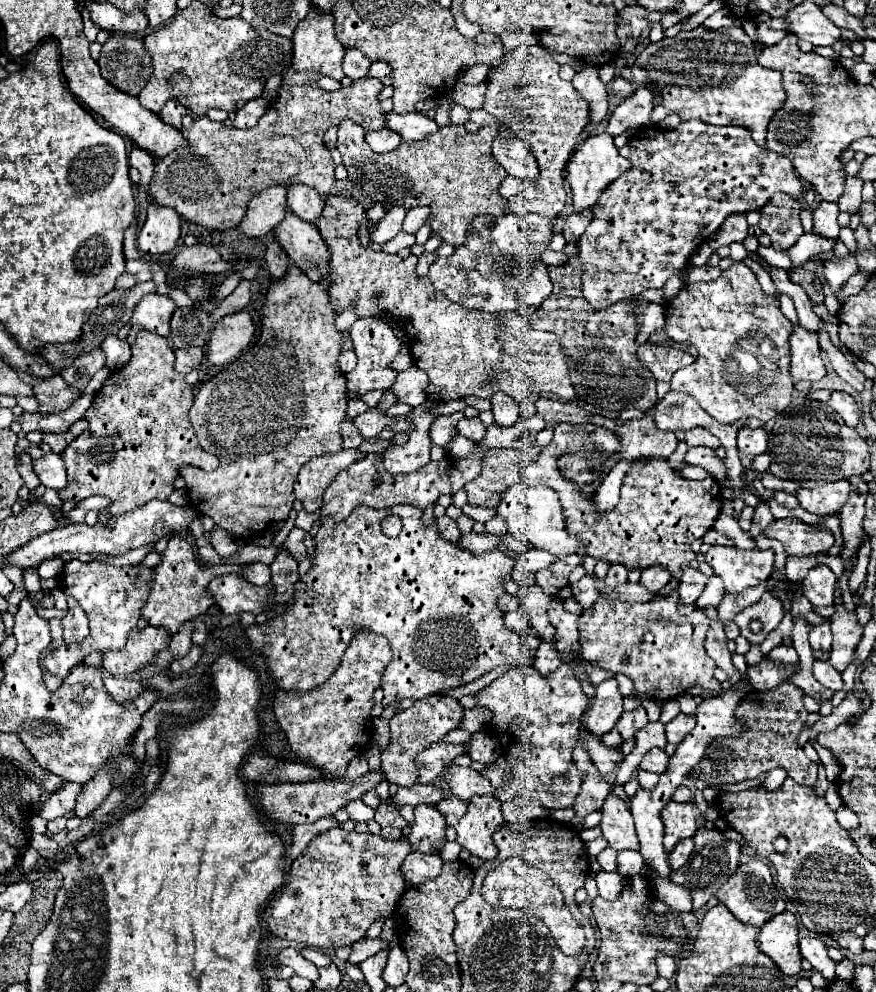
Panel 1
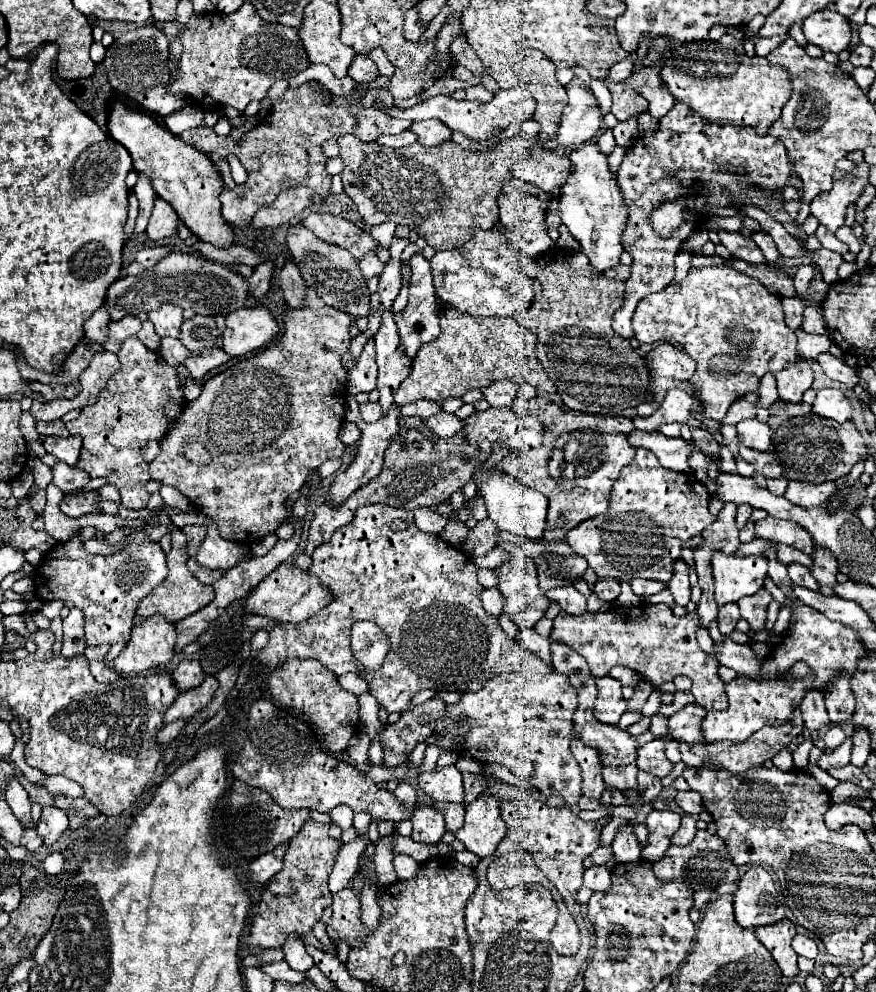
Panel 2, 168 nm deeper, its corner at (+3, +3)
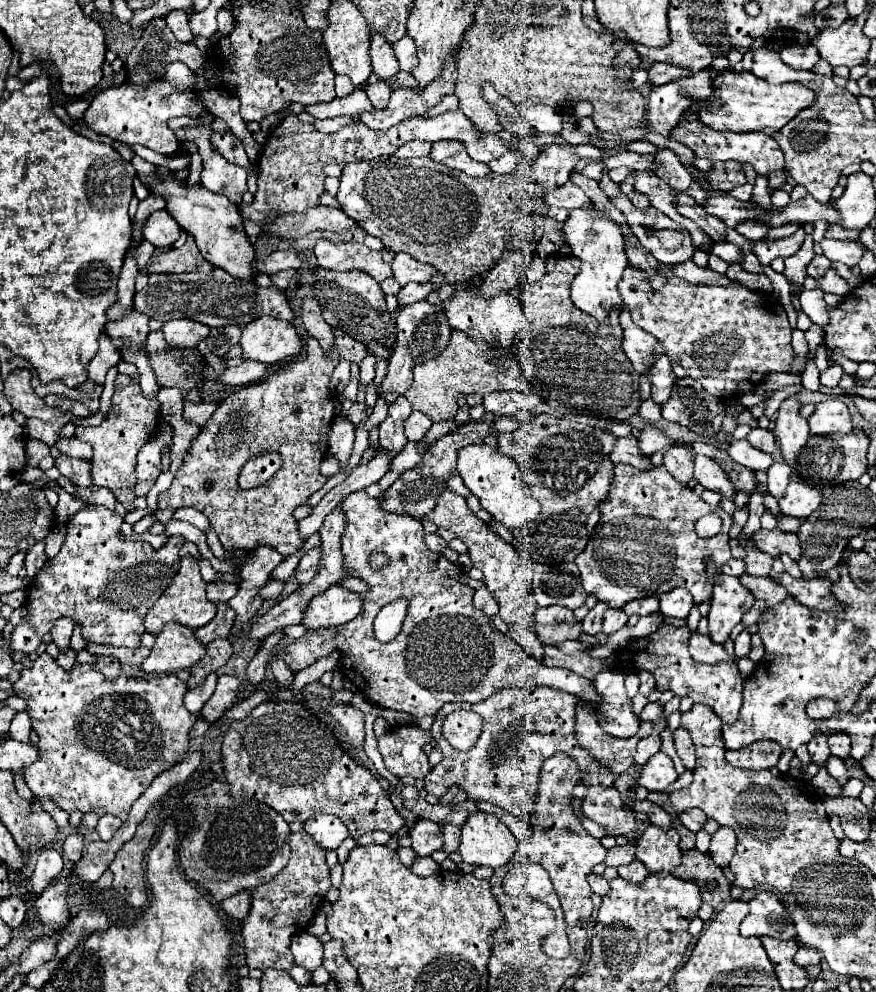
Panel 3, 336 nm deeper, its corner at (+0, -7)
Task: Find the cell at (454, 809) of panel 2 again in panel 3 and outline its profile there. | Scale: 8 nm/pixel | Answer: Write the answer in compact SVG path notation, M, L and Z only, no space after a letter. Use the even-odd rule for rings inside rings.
M443 824L441 830L443 830L443 836L445 836L443 852L445 852L445 854L455 852L455 850L459 848L459 842L461 842L461 828L455 826L455 824Z

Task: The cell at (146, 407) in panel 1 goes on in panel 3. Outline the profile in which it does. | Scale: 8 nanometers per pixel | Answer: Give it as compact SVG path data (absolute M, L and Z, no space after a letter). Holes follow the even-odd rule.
M117 374L115 394L113 394L111 410L109 410L109 416L105 418L105 422L95 428L77 426L77 430L75 430L77 440L89 442L93 446L93 458L91 458L93 484L107 486L115 494L115 498L125 506L127 512L135 510L133 508L133 500L135 500L133 486L135 486L137 452L141 450L141 446L145 442L149 442L153 438L153 434L159 432L159 420L161 420L159 410L161 408L159 408L157 396L147 398L141 392L139 382L135 378Z

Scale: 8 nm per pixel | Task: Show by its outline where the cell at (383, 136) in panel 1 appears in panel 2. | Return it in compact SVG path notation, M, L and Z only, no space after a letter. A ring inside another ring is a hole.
M406 130L402 134L398 134L398 136L380 136L376 142L382 144L382 146L390 146L390 148L404 148L404 146L416 142L416 136L414 136L414 132Z

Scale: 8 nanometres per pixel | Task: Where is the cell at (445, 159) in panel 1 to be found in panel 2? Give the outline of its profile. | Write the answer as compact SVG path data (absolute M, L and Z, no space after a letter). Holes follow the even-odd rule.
M518 132L502 138L494 150L472 154L452 140L434 148L414 142L394 150L376 142L364 144L350 134L338 138L340 158L344 162L344 192L356 204L362 222L366 226L382 222L412 226L436 252L460 248L466 240L474 238L476 228L490 230L490 226L496 226L498 196L502 194L502 186L514 180L510 168L518 160L530 158L534 144L536 138L524 138Z

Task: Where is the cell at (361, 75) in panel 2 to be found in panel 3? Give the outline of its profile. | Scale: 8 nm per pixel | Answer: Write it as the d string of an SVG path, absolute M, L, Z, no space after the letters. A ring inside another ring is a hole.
M367 82L363 86L363 90L375 108L379 108L379 110L387 108L391 90L389 90L389 86L385 86L385 82Z

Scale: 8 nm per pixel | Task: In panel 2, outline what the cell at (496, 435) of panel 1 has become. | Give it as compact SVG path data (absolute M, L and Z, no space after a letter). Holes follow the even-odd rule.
M488 408L486 412L474 412L464 420L462 432L452 438L438 438L430 442L420 432L404 432L396 442L392 442L384 456L384 468L380 474L370 480L366 486L358 488L342 508L332 508L330 504L322 502L308 528L306 540L306 554L312 556L314 548L328 542L334 530L346 526L354 516L354 508L364 504L386 504L404 510L416 510L422 506L438 506L450 498L450 494L462 488L474 474L478 462L488 460L490 446L494 442L502 442L512 450L530 450L542 444L544 428L534 416L516 416L510 408Z

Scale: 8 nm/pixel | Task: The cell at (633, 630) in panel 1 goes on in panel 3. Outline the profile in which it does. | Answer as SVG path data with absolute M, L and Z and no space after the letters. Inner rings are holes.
M661 624L653 634L629 640L629 646L623 652L617 650L617 656L597 660L591 656L551 656L551 652L545 652L543 664L573 670L575 674L587 680L595 680L595 676L603 670L621 670L625 674L637 674L641 670L647 670L655 676L657 690L661 692L673 690L677 696L689 696L693 702L713 708L713 712L725 724L733 724L737 720L741 698L743 698L743 680L739 676L737 664L729 662L729 664L709 666L709 664L695 662L689 654L689 636L691 636L691 630L687 626L675 628L669 624Z

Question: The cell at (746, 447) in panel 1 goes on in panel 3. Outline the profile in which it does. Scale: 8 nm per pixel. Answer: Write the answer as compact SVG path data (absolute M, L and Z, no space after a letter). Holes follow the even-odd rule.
M755 428L755 430L751 430L749 436L747 436L747 440L749 440L749 444L751 444L753 448L759 448L759 450L769 452L769 454L777 448L773 432L771 432L771 430L765 430L765 428Z

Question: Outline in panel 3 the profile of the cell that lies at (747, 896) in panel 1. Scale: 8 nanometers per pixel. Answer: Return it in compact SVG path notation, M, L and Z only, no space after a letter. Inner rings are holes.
M757 892L753 900L749 900L749 914L741 922L743 936L773 936L779 940L795 938L795 926L773 892Z

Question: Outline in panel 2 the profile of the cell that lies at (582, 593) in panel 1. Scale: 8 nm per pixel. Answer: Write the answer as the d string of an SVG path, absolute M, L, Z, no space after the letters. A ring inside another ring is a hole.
M572 584L548 590L546 598L550 602L556 602L564 612L570 612L572 616L578 616L578 614L586 612L586 598Z

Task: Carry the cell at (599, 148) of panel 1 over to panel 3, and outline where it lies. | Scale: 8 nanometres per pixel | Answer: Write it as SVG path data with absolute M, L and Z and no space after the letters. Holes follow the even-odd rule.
M591 202L589 208L571 210L569 218L565 220L563 234L573 254L581 260L581 270L571 284L571 300L577 308L603 322L613 306L623 308L617 282L621 280L621 274L629 266L629 262L625 256L625 238L621 234L621 228L619 224L609 220L603 212L599 212Z

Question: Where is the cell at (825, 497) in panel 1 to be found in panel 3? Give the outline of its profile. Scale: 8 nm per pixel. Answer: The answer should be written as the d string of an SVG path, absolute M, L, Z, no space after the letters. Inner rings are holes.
M793 480L787 490L785 496L779 500L779 510L787 516L795 516L795 518L807 518L813 510L817 510L817 506L821 504L821 492L803 484L801 480Z

